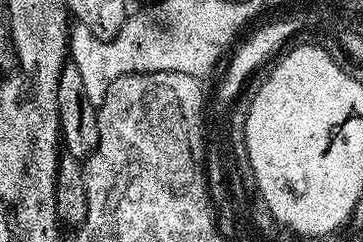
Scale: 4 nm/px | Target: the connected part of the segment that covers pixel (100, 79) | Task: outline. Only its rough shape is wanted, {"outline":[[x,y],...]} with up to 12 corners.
{"outline":[[143,20],[114,40],[76,23],[69,56],[98,106],[117,78],[151,64]]}

